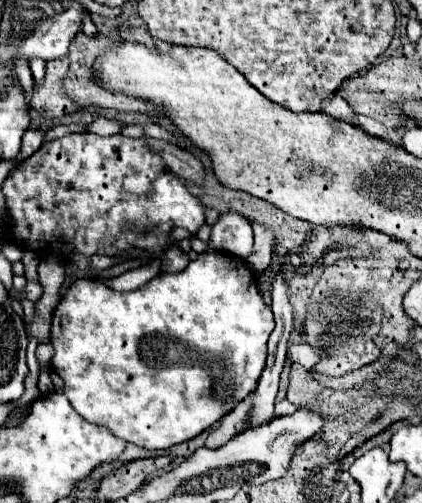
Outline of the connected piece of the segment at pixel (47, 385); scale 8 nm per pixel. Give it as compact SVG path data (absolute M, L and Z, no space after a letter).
M41 370L38 378L38 389L41 394L49 394L55 391L53 382L50 378L50 372L44 372L45 370Z

